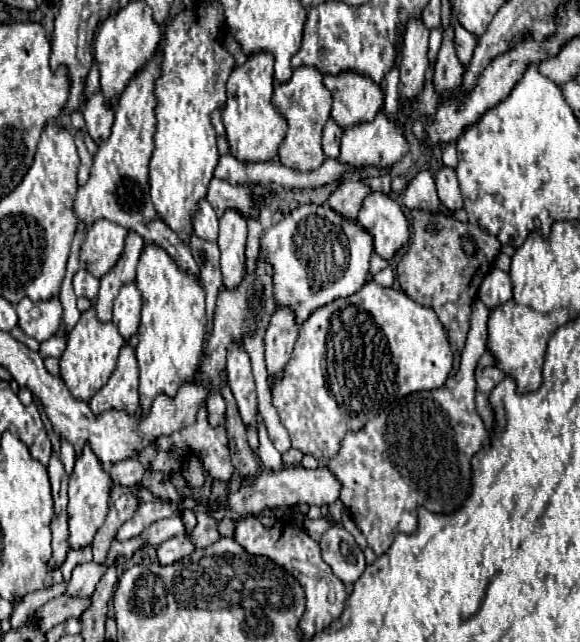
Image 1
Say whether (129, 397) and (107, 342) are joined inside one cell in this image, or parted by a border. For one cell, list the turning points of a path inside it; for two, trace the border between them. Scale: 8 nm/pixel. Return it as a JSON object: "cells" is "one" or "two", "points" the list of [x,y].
{"cells":"two","points":[[89,403],[91,398],[109,381],[117,365],[121,348],[126,344]]}

